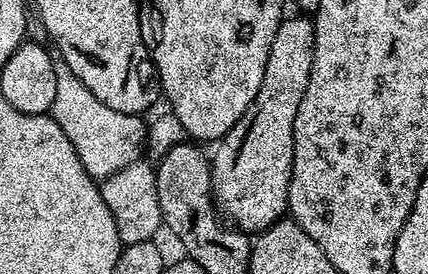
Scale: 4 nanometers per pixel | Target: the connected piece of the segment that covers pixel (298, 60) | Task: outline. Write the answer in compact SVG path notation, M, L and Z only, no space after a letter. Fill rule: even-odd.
M297 16L301 18L286 17L281 26L275 32L275 40L271 40L271 56L267 56L267 68L263 72L263 84L259 84L259 92L255 92L255 100L239 116L239 120L232 128L219 139L215 149L211 154L211 169L213 172L213 200L217 203L217 209L236 229L244 232L260 232L269 226L286 217L289 209L289 185L291 184L291 168L293 167L293 125L295 124L295 112L299 104L303 104L303 92L307 92L307 80L311 76L311 60L313 59L313 49L315 48L315 36L313 35L313 19L309 16Z

